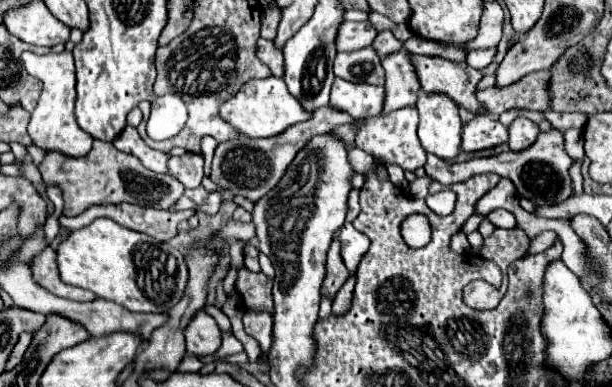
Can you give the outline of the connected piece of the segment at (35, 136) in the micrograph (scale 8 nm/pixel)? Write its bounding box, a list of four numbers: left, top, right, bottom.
[21,52,91,158]

